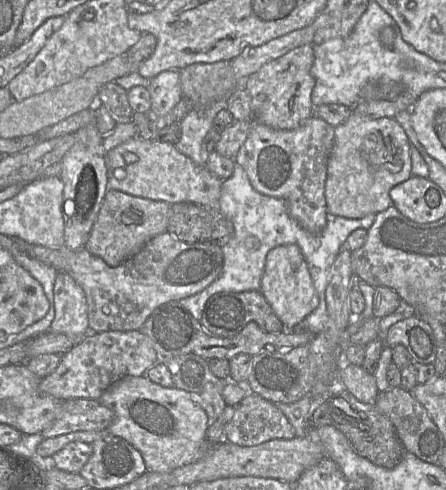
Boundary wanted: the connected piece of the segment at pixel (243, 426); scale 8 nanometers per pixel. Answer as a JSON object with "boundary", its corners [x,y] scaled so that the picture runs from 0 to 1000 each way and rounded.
{"boundary":[[[570,800],[527,829],[504,886],[509,900],[538,910],[664,892],[659,871],[619,827]]]}

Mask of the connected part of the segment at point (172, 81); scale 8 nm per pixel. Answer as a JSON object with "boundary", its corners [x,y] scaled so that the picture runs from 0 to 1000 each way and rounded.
{"boundary":[[[374,143],[341,159],[332,186],[336,190],[336,227],[348,237],[381,229],[408,202],[399,143]]]}

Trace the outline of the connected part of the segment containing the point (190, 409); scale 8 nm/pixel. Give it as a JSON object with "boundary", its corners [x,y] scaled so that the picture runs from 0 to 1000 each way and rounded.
{"boundary":[[[325,765],[280,767],[240,792],[220,818],[256,843],[253,859],[235,880],[298,908],[314,922],[332,961],[379,963],[448,939],[478,914],[464,902],[469,871],[464,843],[415,796],[390,788],[365,790],[341,780]]]}

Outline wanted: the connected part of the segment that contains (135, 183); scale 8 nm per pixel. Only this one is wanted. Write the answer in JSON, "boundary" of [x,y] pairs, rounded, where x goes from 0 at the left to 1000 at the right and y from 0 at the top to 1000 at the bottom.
{"boundary":[[[300,280],[240,310],[238,337],[242,386],[381,416],[408,412],[487,422],[498,367],[475,355],[462,339],[437,335],[406,312],[392,294]]]}

